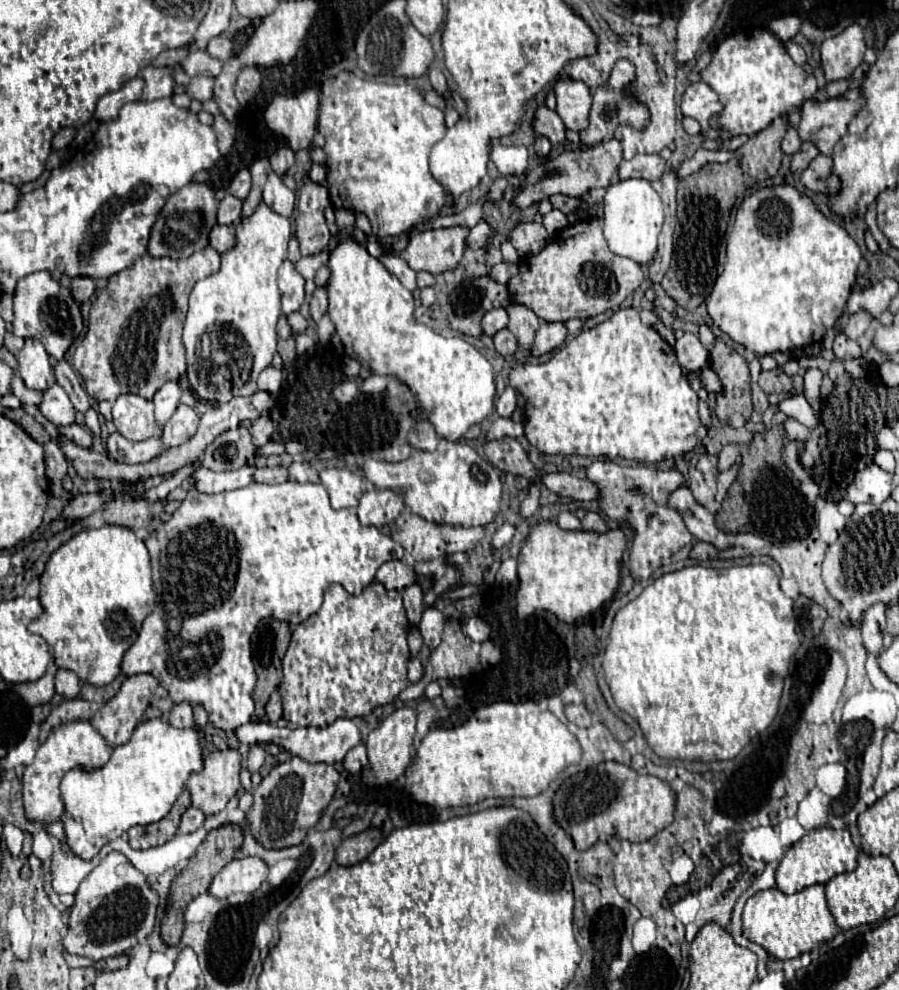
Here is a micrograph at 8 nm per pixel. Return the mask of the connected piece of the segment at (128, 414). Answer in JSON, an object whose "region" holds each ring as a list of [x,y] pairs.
{"region":[[[122,394],[114,402],[112,422],[116,430],[134,442],[152,438],[160,434],[160,428],[154,420],[154,404],[138,394]]]}

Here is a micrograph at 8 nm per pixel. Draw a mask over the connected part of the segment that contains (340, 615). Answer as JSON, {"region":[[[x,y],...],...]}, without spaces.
{"region":[[[372,582],[364,588],[362,594],[354,596],[348,594],[340,584],[332,584],[326,592],[324,592],[324,602],[320,606],[320,610],[316,614],[312,614],[308,620],[300,622],[294,632],[292,632],[292,640],[290,646],[282,658],[282,672],[284,678],[278,686],[280,696],[282,696],[282,706],[284,706],[284,720],[296,724],[296,726],[328,726],[332,724],[336,718],[356,718],[356,716],[364,716],[370,714],[374,708],[378,706],[386,706],[396,702],[396,694],[400,694],[400,690],[404,690],[408,686],[408,678],[406,678],[406,664],[410,660],[410,652],[408,652],[408,644],[406,644],[406,634],[408,634],[408,618],[406,618],[406,610],[402,606],[402,596],[396,590],[386,590],[384,586],[380,586],[380,582]]]}

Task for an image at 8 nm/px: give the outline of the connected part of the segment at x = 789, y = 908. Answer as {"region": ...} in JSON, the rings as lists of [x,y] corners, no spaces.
{"region":[[[822,884],[808,886],[796,894],[784,894],[778,888],[756,892],[748,898],[742,920],[744,934],[752,942],[764,946],[778,960],[790,960],[804,952],[810,952],[816,944],[828,942],[840,932],[834,916],[828,910]]]}

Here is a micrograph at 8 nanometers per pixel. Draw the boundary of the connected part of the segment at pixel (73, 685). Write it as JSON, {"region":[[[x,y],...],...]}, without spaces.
{"region":[[[58,668],[54,676],[54,684],[56,684],[56,692],[64,694],[66,698],[74,698],[80,692],[80,678],[72,670]]]}

